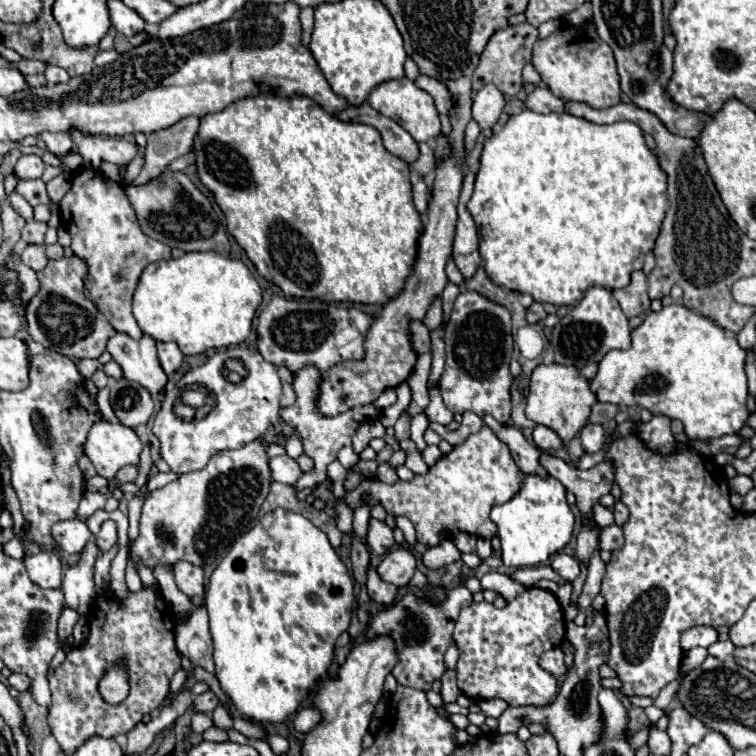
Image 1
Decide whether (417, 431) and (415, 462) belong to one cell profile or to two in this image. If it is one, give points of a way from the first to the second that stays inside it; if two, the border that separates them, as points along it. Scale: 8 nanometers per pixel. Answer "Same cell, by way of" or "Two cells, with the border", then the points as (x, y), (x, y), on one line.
Two cells, with the border (410, 438), (412, 439), (412, 441), (414, 441), (414, 443), (416, 443), (416, 447), (421, 451)

